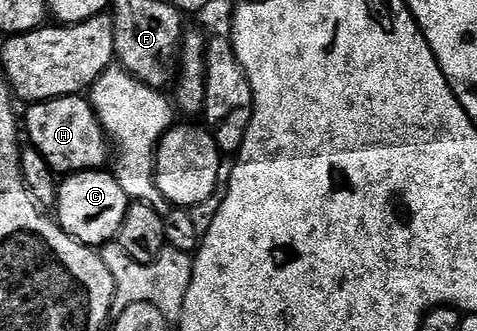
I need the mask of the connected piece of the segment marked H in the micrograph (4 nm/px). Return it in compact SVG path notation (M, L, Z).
M85 95L41 100L38 104L30 104L27 109L26 120L24 116L25 135L26 132L30 135L29 143L44 154L48 166L55 173L92 172L107 167L112 148L98 115Z

